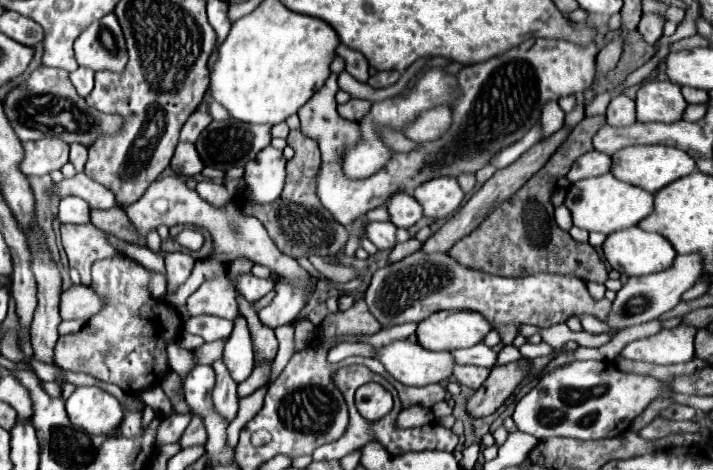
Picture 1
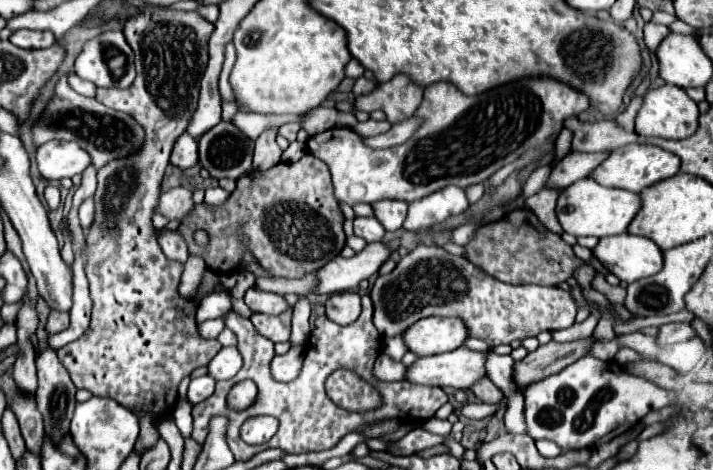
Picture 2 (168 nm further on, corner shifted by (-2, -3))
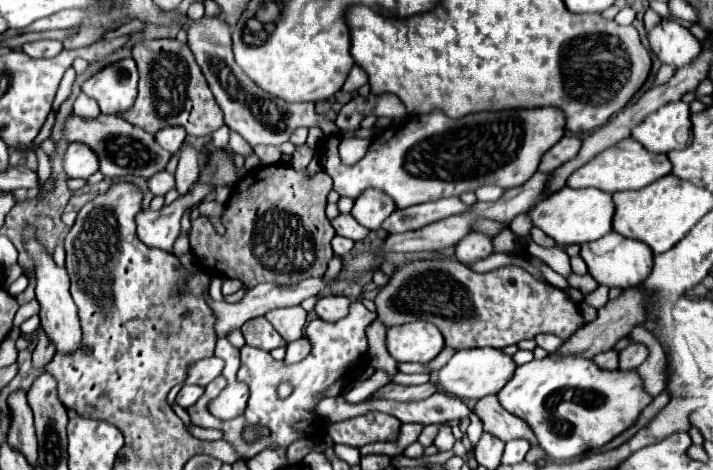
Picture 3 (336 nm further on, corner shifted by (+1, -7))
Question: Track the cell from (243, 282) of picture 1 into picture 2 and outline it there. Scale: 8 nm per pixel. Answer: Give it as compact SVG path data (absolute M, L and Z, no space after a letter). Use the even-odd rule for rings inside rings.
M250 287L244 295L244 301L254 313L268 313L268 315L278 315L288 307L282 295L276 295L258 287Z

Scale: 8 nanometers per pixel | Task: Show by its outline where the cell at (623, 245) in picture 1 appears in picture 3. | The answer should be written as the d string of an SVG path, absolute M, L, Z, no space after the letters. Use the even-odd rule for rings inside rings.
M615 231L603 235L603 239L583 243L581 245L581 257L587 263L589 275L599 285L617 287L617 289L627 289L627 287L643 283L653 269L653 251L645 243L635 241L635 239L627 239Z

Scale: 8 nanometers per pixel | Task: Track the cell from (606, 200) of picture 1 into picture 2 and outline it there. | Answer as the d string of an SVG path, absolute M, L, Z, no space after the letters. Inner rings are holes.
M590 177L580 179L578 183L562 189L558 203L556 203L556 215L562 223L562 229L576 237L582 237L582 235L608 237L608 235L628 233L628 227L638 211L640 211L638 193L632 193L626 189L616 189L616 187L604 187Z

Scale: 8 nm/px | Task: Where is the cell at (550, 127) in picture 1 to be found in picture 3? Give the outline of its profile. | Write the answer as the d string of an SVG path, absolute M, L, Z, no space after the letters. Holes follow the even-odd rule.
M489 185L479 187L479 189L475 191L477 199L479 199L479 201L497 201L497 199L501 197L501 189L497 189L497 187L495 187L495 191L489 191L489 189L491 189Z

